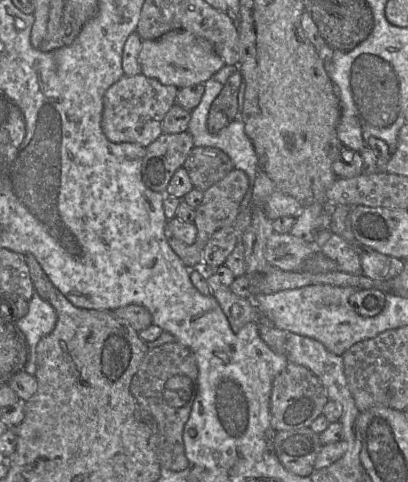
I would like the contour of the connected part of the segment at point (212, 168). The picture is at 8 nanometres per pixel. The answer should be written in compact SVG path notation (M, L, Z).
M194 146L183 168L187 171L193 186L201 191L207 190L235 169L225 152L211 146Z

